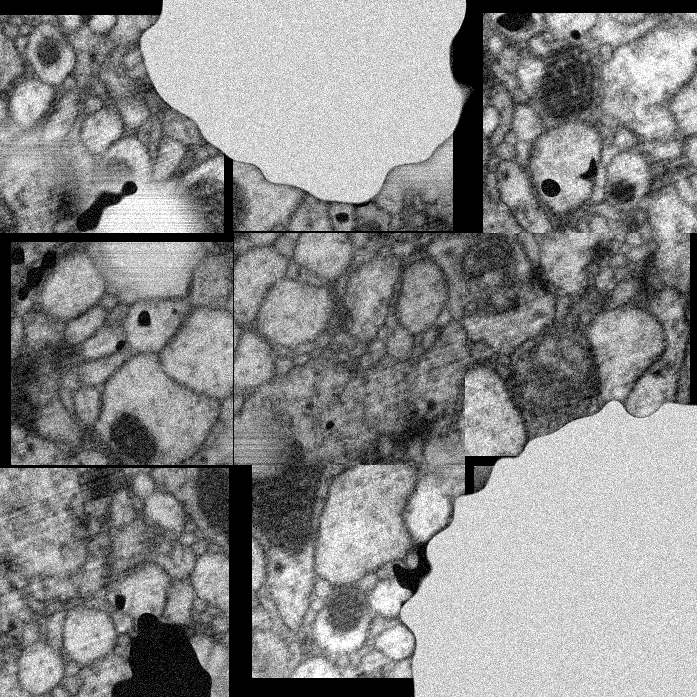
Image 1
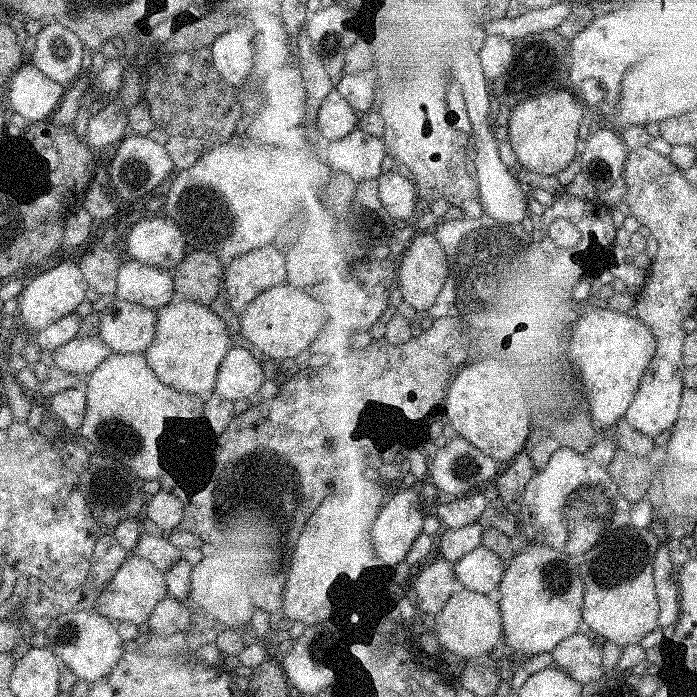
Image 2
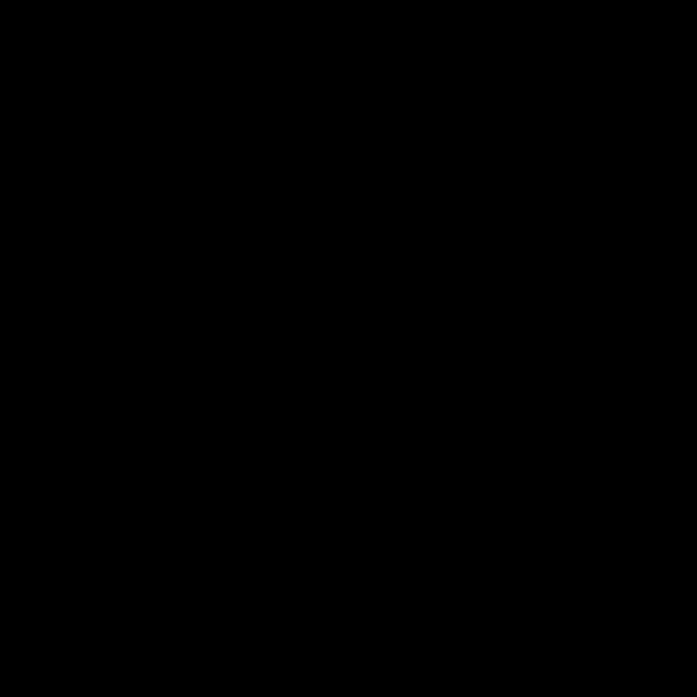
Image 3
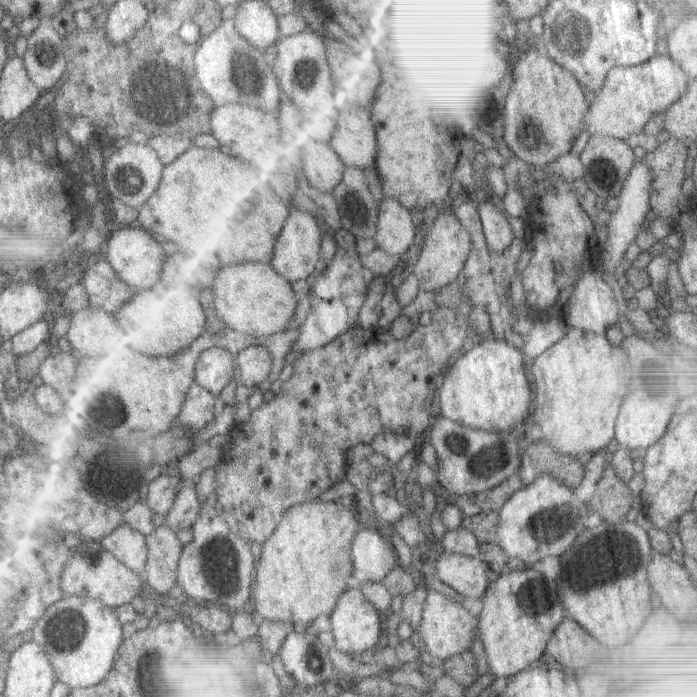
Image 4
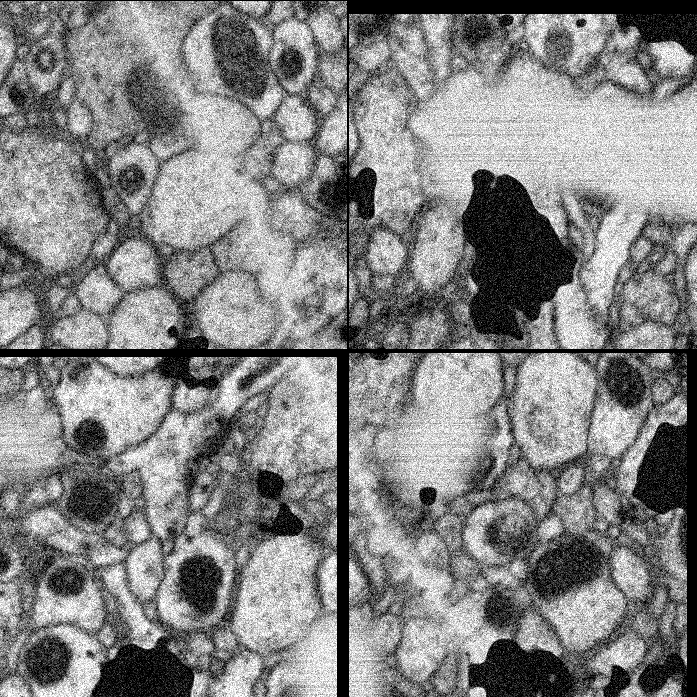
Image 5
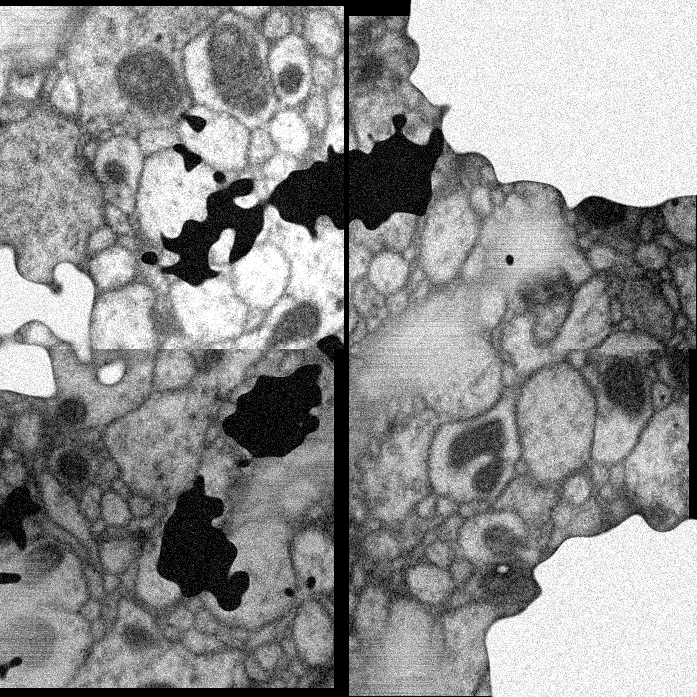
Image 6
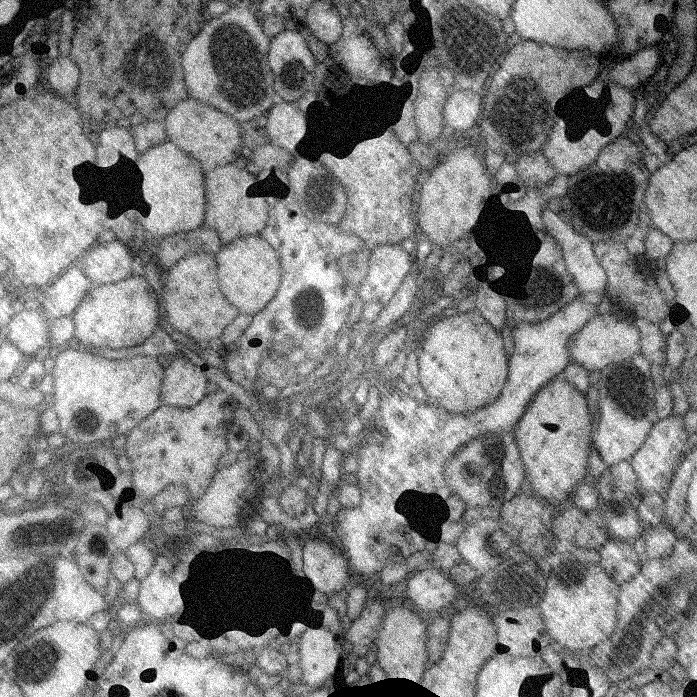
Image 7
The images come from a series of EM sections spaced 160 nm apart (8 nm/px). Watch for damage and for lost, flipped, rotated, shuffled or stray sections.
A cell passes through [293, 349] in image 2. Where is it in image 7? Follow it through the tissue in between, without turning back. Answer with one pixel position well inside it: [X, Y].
[195, 305]

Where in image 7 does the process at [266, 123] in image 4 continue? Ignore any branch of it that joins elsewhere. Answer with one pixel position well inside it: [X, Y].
[209, 135]

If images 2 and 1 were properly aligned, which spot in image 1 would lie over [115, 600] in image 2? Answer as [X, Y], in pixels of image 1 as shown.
[109, 593]

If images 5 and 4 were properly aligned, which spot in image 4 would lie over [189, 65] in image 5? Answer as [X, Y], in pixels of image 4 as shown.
[194, 79]

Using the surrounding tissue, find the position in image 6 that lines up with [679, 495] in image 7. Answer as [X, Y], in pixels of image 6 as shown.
[670, 493]

